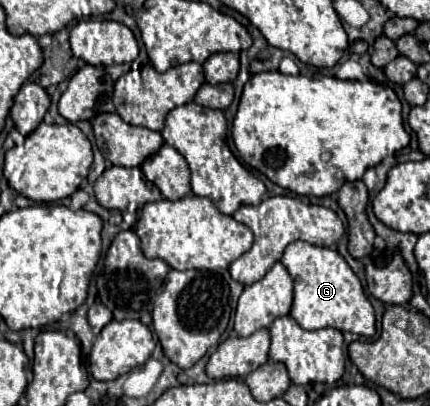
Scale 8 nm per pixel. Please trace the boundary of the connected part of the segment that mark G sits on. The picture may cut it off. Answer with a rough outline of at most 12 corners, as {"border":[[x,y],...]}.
{"border":[[306,241],[280,261],[304,329],[376,333],[372,303],[336,249]]}

